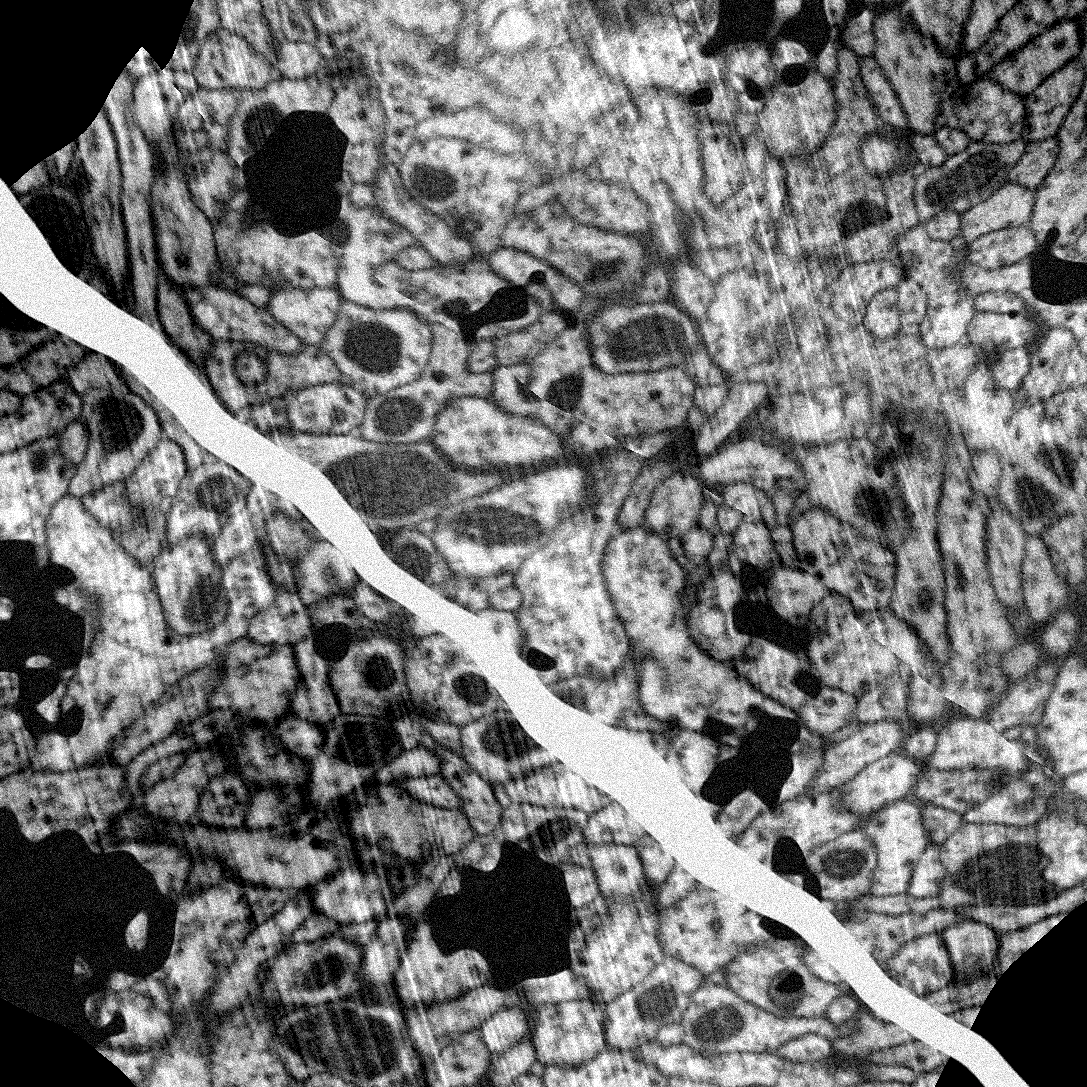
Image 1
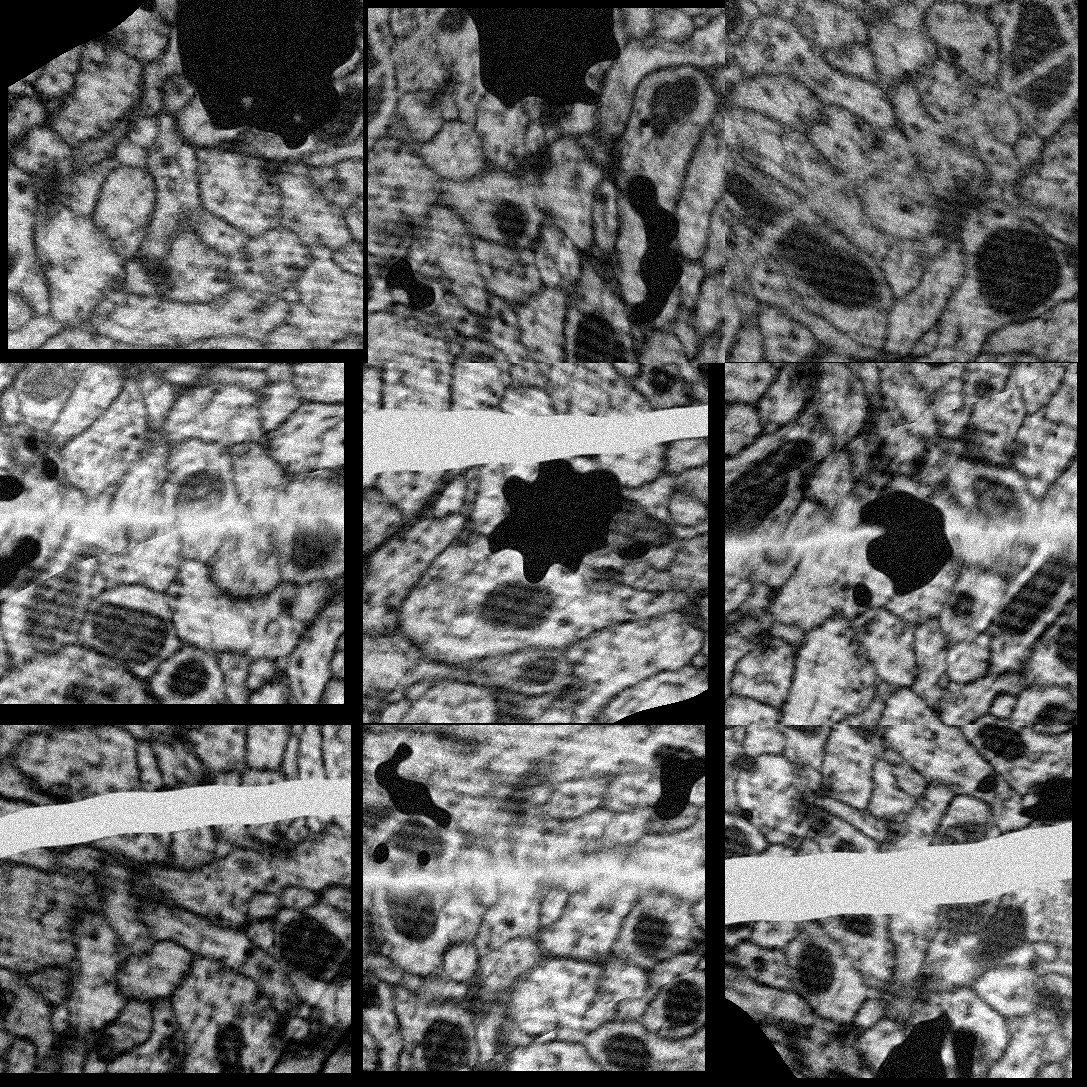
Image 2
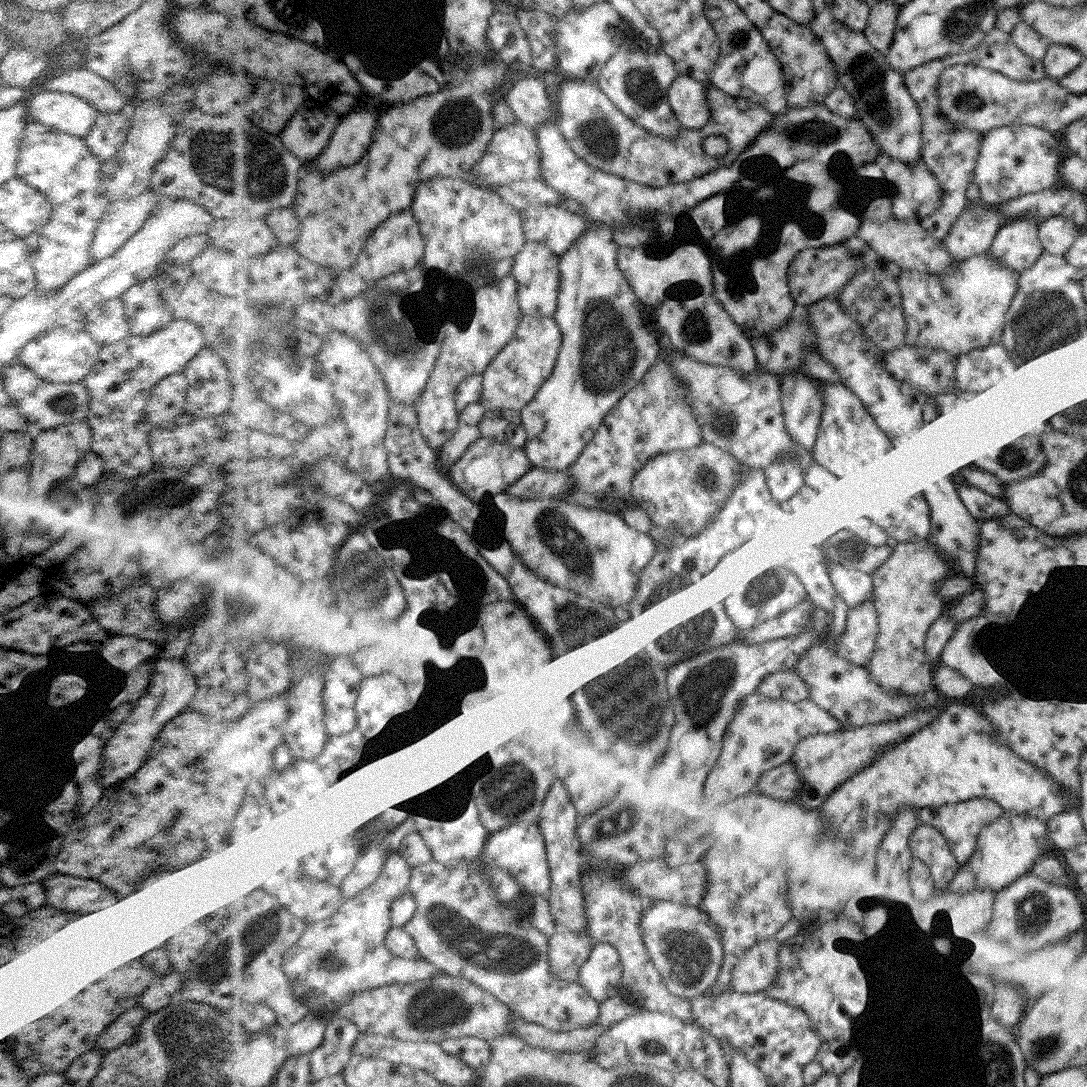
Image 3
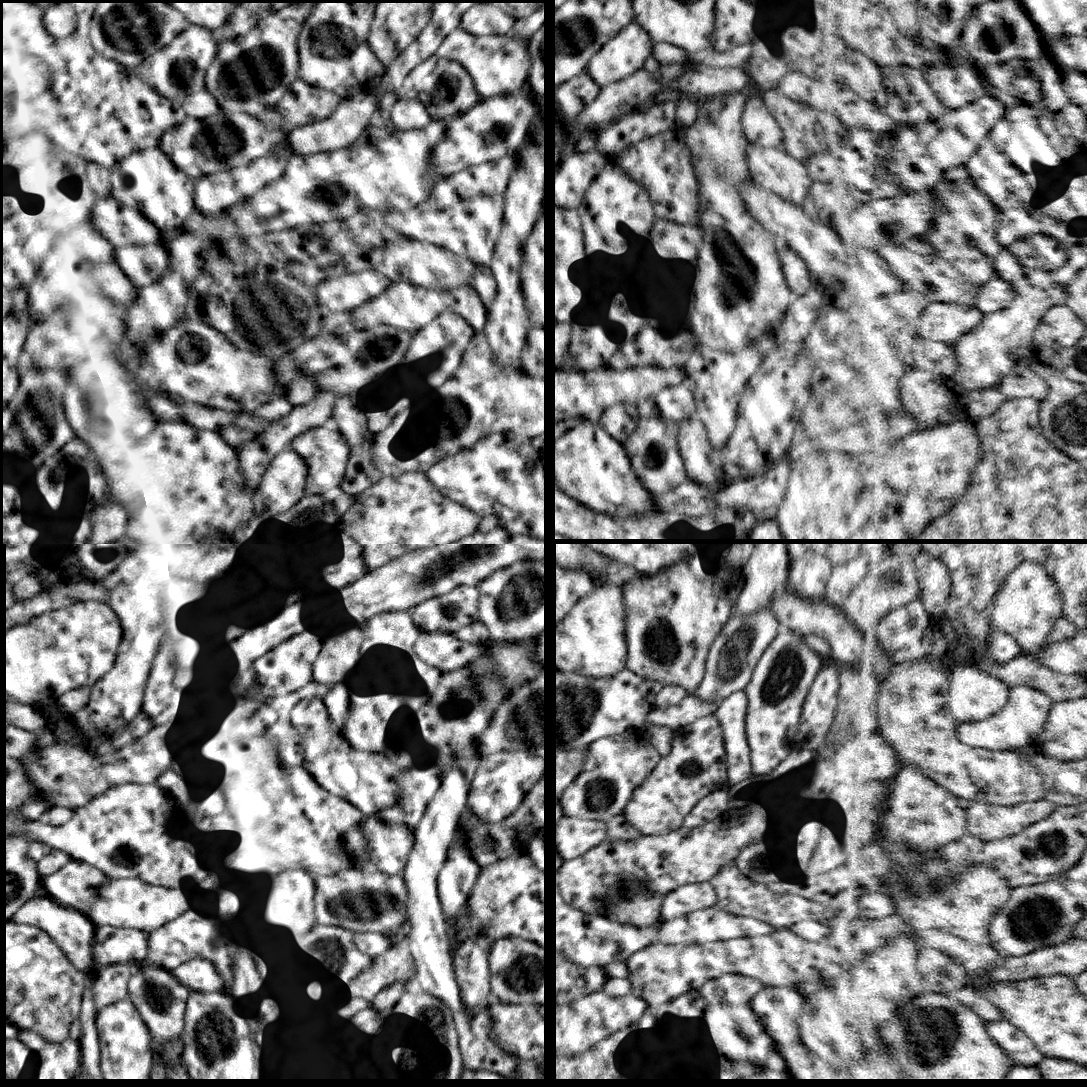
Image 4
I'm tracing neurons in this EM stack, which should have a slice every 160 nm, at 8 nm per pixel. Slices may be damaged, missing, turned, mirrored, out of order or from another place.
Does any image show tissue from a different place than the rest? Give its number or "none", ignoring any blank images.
none

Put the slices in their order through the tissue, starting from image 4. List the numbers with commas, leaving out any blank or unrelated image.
4, 1, 3, 2

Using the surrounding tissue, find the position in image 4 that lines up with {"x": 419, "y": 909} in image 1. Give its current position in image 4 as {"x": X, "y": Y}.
{"x": 184, "y": 402}

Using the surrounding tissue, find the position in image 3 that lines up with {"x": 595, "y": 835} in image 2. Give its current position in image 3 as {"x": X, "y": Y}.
{"x": 345, "y": 760}

